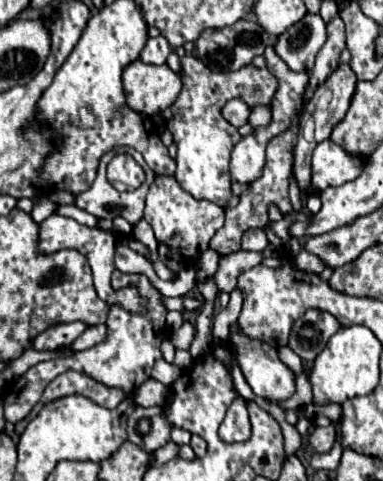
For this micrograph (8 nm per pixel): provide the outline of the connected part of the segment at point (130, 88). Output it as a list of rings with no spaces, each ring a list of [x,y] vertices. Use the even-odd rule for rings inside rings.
[[[139,59],[123,71],[129,109],[153,117],[171,107],[181,91],[181,79],[167,65],[145,65]]]

